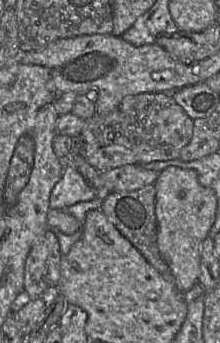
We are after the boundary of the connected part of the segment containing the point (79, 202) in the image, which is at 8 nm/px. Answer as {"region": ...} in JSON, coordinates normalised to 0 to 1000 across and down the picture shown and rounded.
{"region":[[[295,475],[282,519],[241,545],[223,598],[232,609],[295,612],[355,644],[355,671],[323,685],[241,671],[255,682],[273,735],[309,741],[382,671],[391,624],[432,609],[459,609],[468,577],[441,571],[432,548],[409,542],[364,501],[318,475]]]}

